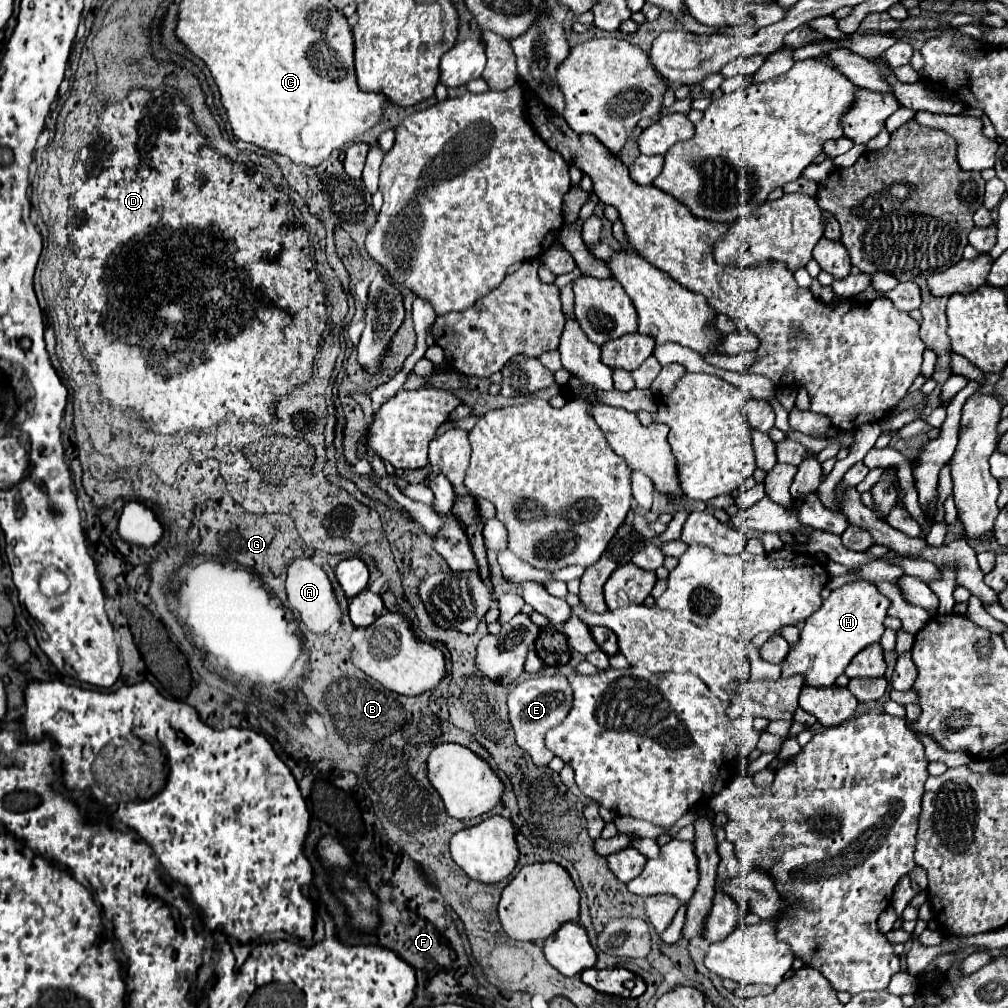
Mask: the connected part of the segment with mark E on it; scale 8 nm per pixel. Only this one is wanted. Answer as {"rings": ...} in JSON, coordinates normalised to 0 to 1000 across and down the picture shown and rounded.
{"rings":[[[548,670],[548,672],[526,672],[518,678],[514,678],[508,688],[504,689],[506,697],[506,717],[512,727],[512,737],[526,749],[528,757],[532,761],[542,761],[548,755],[548,747],[540,739],[540,729],[544,723],[556,719],[565,701],[567,701],[567,684],[560,670]]]}

